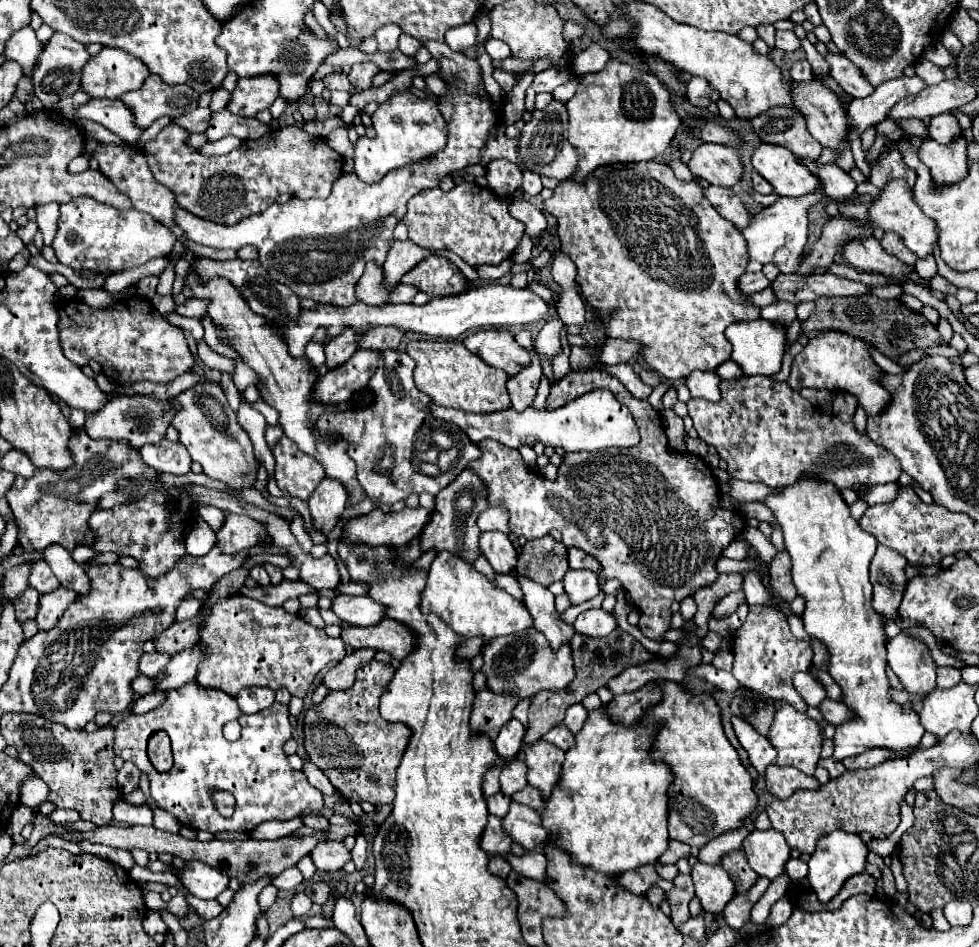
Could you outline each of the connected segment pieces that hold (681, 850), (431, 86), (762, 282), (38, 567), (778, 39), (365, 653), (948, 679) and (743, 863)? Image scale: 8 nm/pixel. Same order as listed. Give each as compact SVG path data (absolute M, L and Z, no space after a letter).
M671 840L669 842L669 850L659 858L661 864L677 864L679 858L687 858L689 856L689 846L687 844L681 844L677 840Z
M433 72L433 74L425 76L425 84L427 84L427 90L431 90L431 92L433 92L433 94L437 94L437 96L443 96L443 94L445 94L445 90L447 90L445 82L441 80L441 76L439 76L437 72Z
M755 272L755 274L743 274L739 280L739 288L747 294L755 294L763 288L767 288L771 282L765 278L763 272Z
M39 560L35 562L33 570L31 570L31 576L29 576L29 586L35 588L39 594L47 594L47 592L53 592L59 588L59 580L57 576L51 572L49 564L45 560Z
M793 30L777 32L777 36L775 36L775 48L785 50L785 52L795 52L795 50L801 48L801 40L795 36Z
M355 650L353 654L347 654L341 662L337 662L323 678L323 684L329 690L345 690L351 688L351 684L355 682L355 670L359 668L359 664L371 662L375 656L375 650Z
M937 668L937 688L953 688L961 682L961 672L957 668Z
M733 850L733 852L729 852L729 854L721 860L721 866L729 872L729 876L731 876L731 880L735 882L735 888L737 888L739 894L747 892L747 890L755 884L755 880L759 878L759 876L755 876L755 872L751 872L751 868L749 868L749 864L747 864L747 858L743 856L743 850Z

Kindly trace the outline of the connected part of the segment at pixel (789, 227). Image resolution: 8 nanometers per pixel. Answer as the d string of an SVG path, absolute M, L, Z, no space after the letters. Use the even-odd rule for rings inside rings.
M819 188L819 192L801 196L801 198L779 198L773 206L751 216L751 224L743 230L751 260L759 260L761 264L771 262L783 274L795 272L799 266L799 258L803 254L805 242L807 242L807 208L817 204L823 196L825 192L823 188Z

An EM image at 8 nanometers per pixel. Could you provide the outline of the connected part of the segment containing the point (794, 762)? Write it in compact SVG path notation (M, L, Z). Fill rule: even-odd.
M781 706L775 714L769 742L777 750L779 766L795 766L805 774L813 774L821 754L821 726L807 714Z

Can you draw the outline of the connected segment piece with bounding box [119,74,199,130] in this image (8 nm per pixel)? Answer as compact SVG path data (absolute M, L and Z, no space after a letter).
M151 74L139 90L119 96L119 100L131 108L135 124L143 130L161 116L177 118L183 112L195 110L199 94L187 86L169 86L159 80L159 76Z

